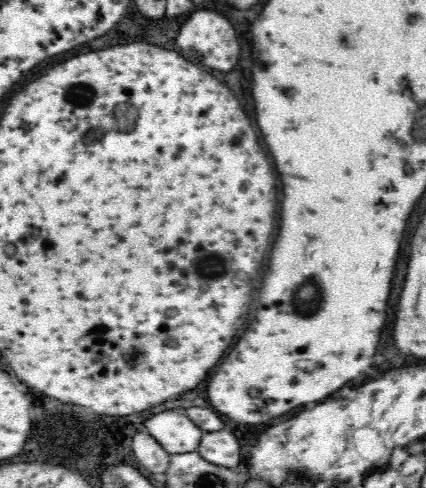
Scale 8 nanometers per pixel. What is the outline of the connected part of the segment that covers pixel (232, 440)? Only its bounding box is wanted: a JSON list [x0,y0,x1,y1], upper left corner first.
[200,432,240,468]

